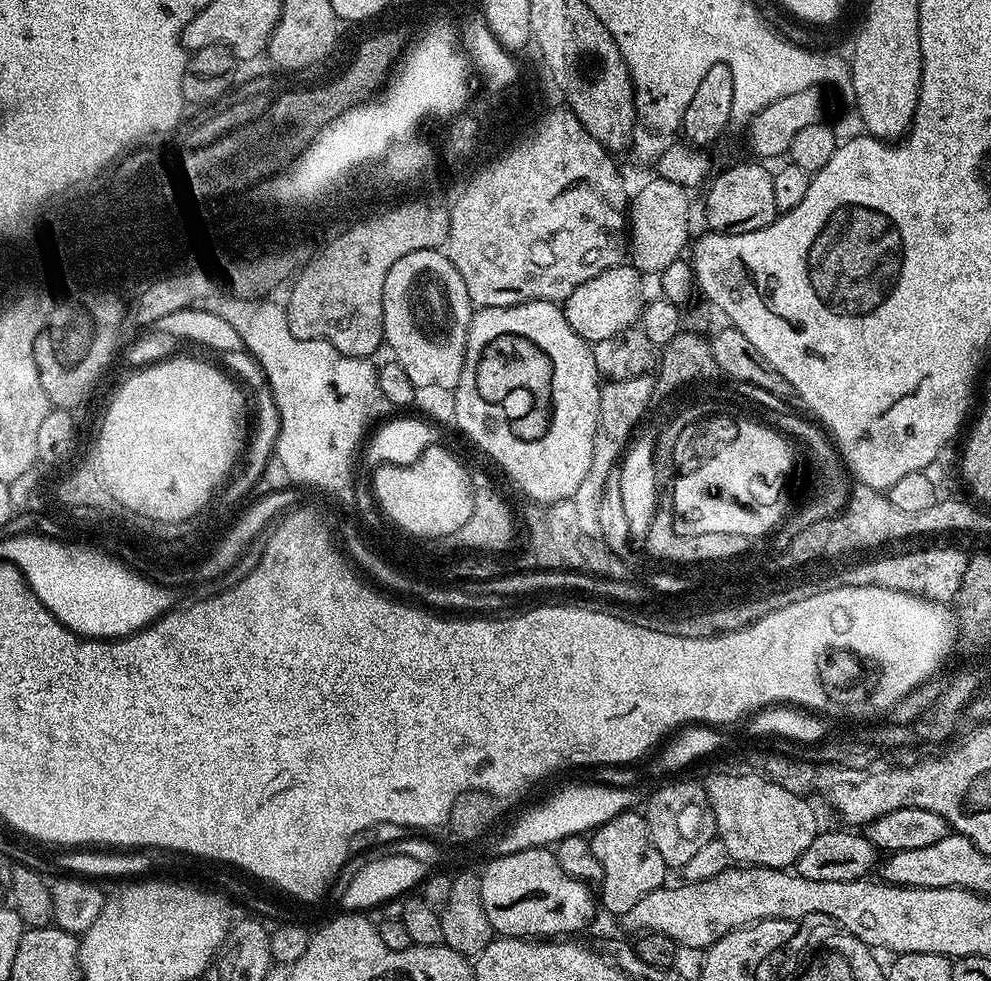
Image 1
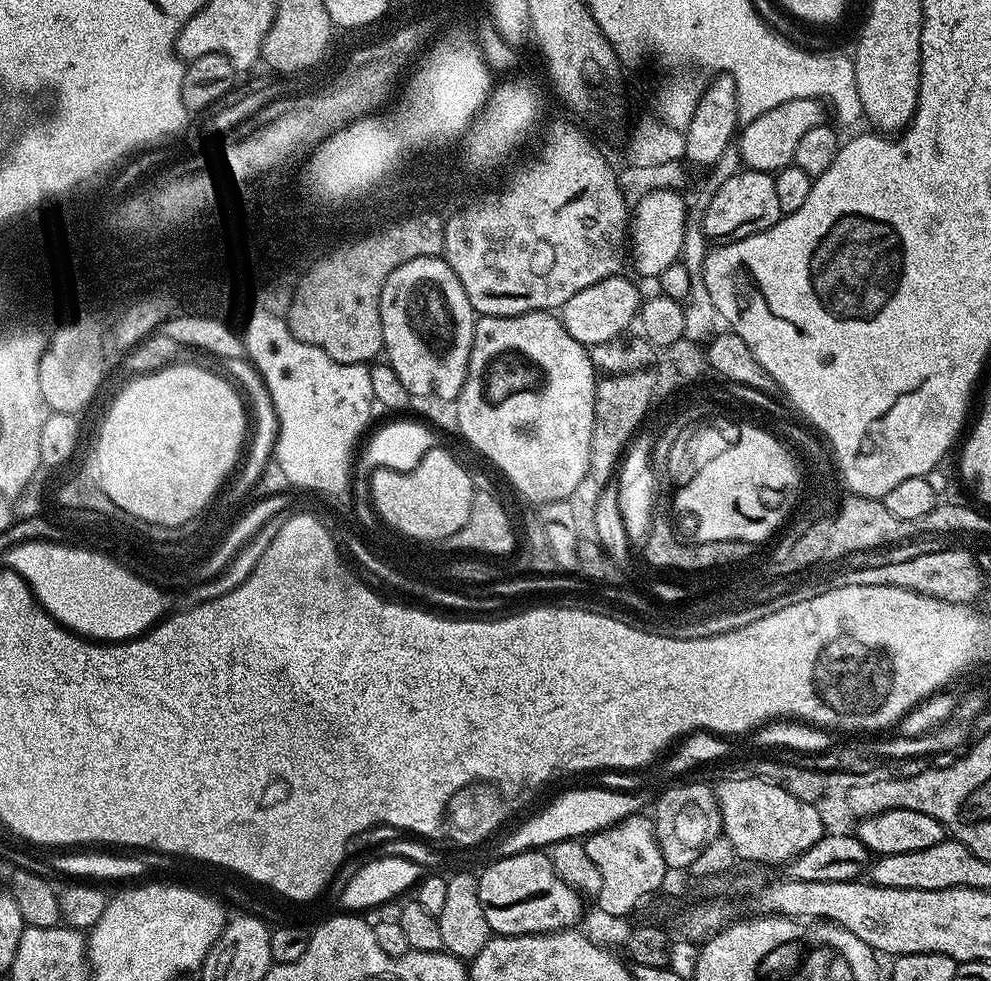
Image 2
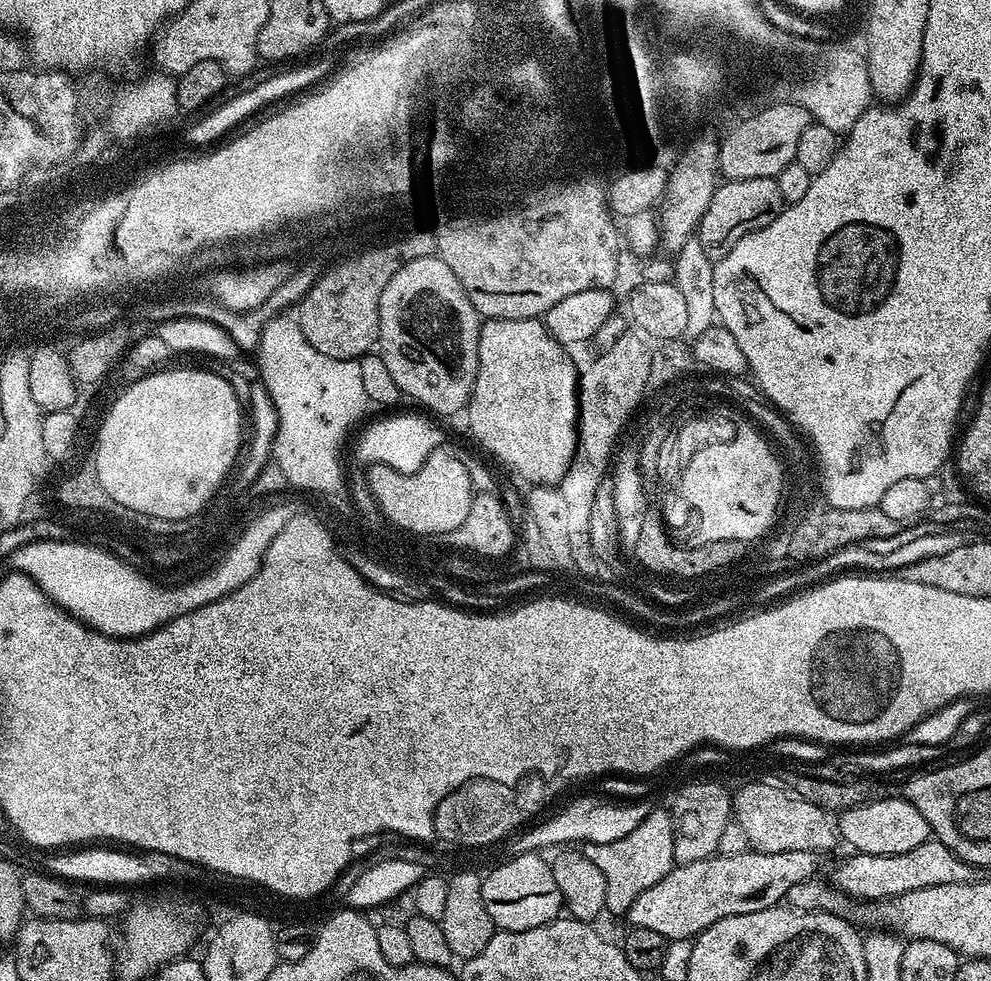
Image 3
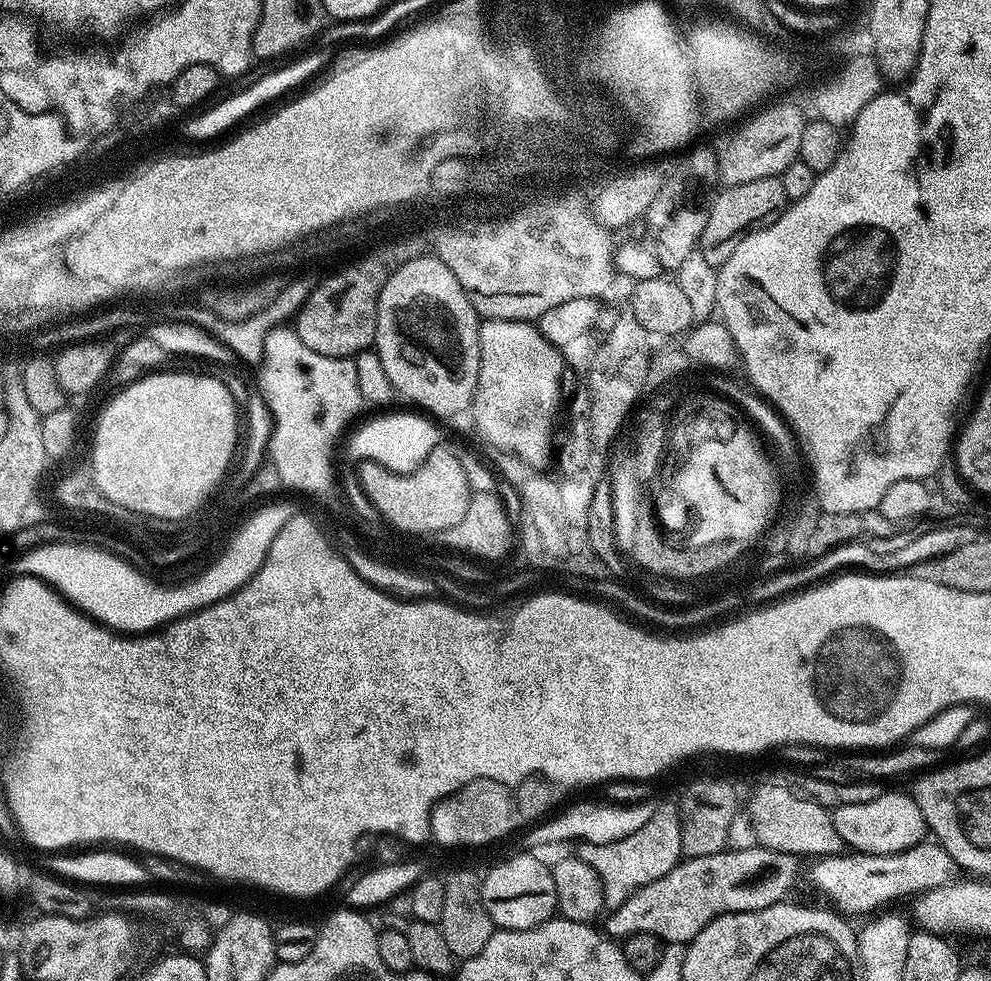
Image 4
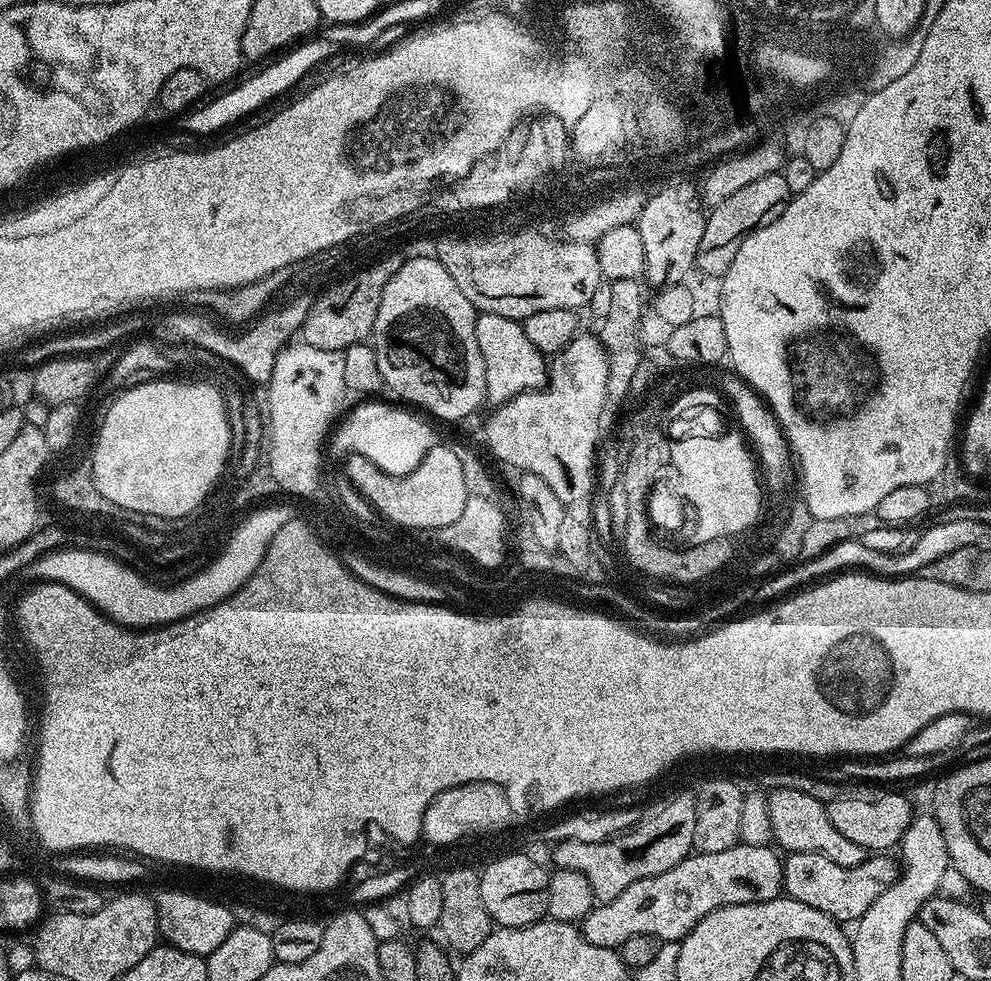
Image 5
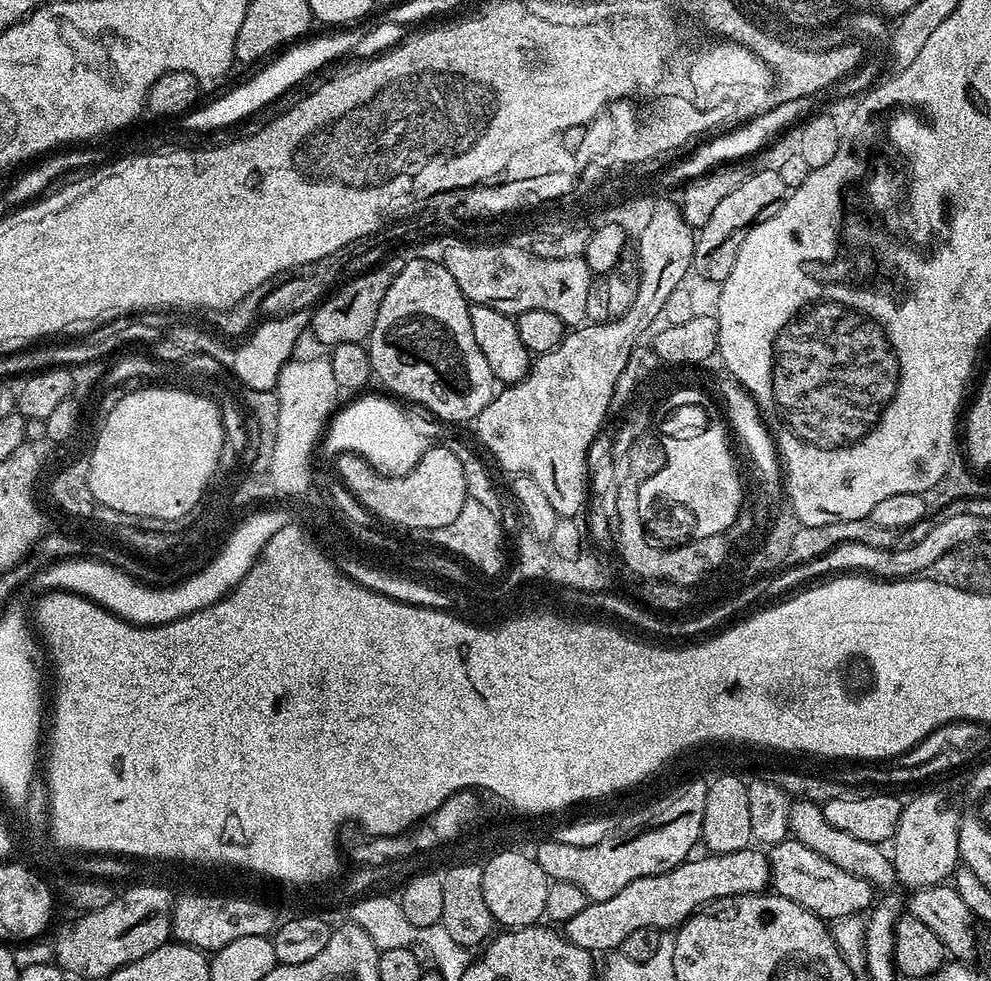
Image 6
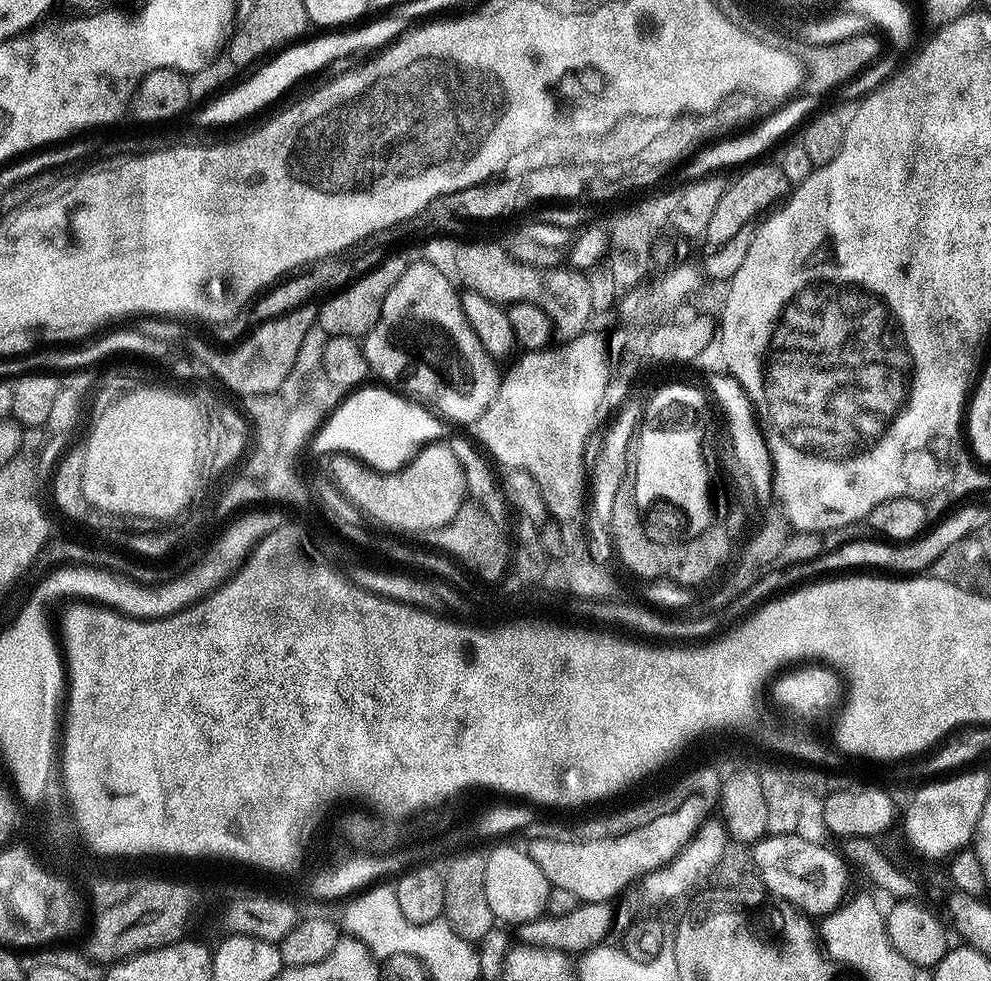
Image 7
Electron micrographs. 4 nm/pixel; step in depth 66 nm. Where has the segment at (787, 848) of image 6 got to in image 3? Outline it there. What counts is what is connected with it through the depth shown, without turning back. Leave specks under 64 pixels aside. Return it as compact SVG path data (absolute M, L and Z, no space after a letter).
M930 838L922 846L914 846L914 850L906 850L906 854L852 854L849 860L844 860L832 872L830 883L833 888L844 893L856 902L869 900L889 900L891 896L906 894L910 890L918 890L926 886L942 886L943 884L966 884L973 879L974 869L960 856L956 856L950 849L935 838Z

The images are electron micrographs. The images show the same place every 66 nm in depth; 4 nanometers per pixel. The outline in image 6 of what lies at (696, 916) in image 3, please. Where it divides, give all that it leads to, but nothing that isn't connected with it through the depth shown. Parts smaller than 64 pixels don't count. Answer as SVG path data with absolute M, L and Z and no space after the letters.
M749 846L737 852L721 852L719 854L697 855L689 858L674 870L663 872L660 876L650 878L638 878L638 882L630 882L623 890L618 890L614 898L606 898L606 902L590 902L574 918L567 920L562 925L562 935L582 950L593 954L611 953L619 949L622 938L639 928L659 928L661 930L675 930L697 910L703 909L711 900L724 902L729 898L743 898L763 893L770 884L770 873L768 870L768 857L759 847Z

